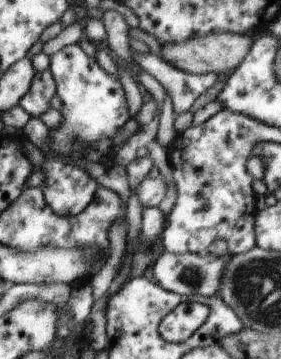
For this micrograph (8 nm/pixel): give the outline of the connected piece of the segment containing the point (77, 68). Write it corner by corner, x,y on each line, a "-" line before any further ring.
72,44
49,57
49,67
52,77
55,80
55,94
59,97
61,108
58,110
62,114
62,127
57,131
49,130
53,147
60,153
65,155
70,160
80,158
75,151
75,146
72,143
94,143
102,137
112,137
127,119
135,119
132,113
128,113
128,93
124,93
124,85
121,85
118,80
109,76
96,62
95,59
88,57
77,44

